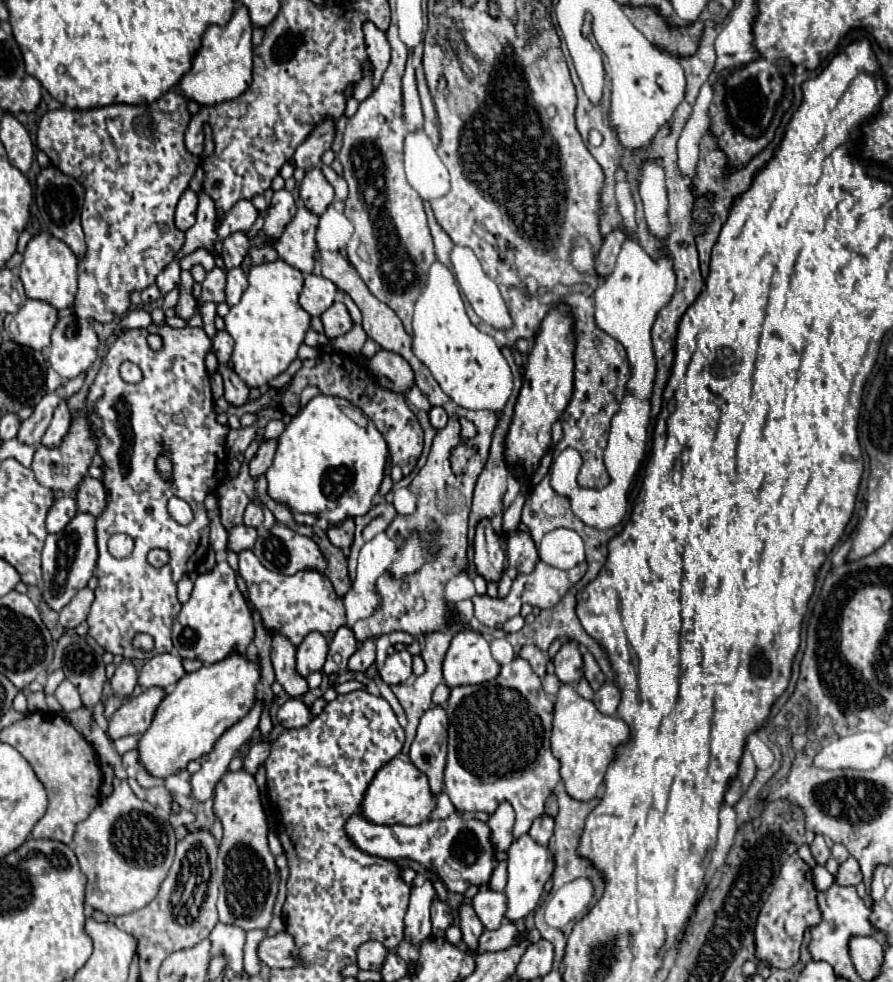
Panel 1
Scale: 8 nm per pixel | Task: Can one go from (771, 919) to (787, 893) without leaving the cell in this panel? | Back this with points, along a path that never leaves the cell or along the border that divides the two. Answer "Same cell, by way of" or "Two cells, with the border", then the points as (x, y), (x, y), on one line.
Same cell, by way of (780, 905)

